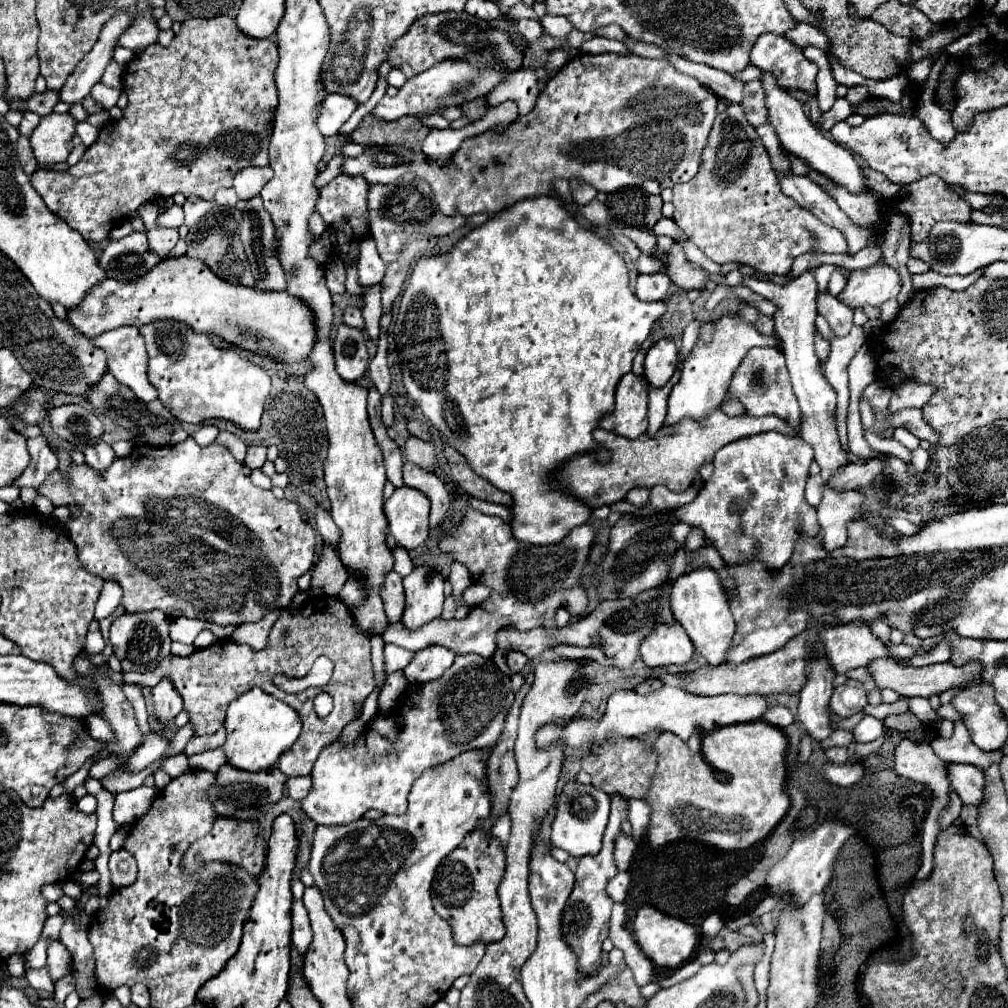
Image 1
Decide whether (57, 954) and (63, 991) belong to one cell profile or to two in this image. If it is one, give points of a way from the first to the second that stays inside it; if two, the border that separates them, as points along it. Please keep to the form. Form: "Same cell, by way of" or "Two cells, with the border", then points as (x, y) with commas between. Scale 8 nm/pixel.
Two cells, with the border (55, 982), (71, 973)

